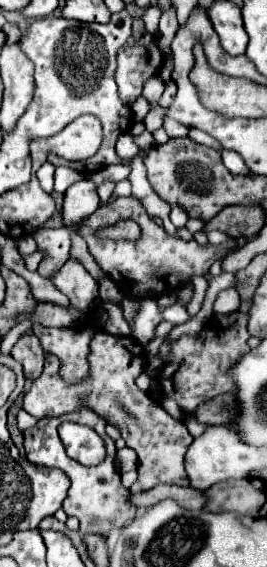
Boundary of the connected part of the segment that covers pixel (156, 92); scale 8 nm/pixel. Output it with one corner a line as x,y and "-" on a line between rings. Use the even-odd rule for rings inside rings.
155,76
155,78
151,78
151,80
147,80
147,82
145,82
143,96
147,98
147,102
155,104
155,102
161,98
163,90
165,90
165,84
163,84
163,80
161,80
159,76

